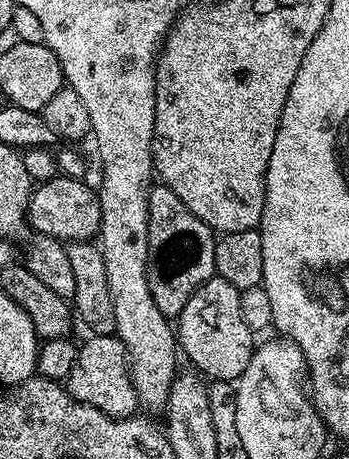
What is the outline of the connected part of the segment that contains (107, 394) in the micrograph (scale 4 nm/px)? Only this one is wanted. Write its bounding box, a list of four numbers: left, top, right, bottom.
[65,335,137,417]

